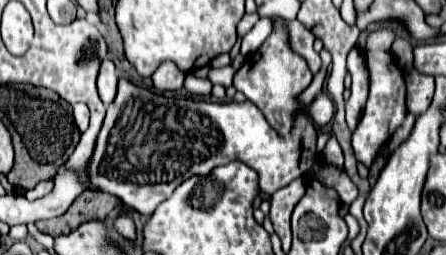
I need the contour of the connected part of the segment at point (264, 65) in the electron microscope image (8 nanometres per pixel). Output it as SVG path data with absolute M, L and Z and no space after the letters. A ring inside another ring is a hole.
M277 21L273 35L251 55L245 59L243 67L235 73L233 85L237 91L241 91L249 101L253 101L265 115L265 119L277 129L281 135L289 133L293 113L303 111L317 128L327 125L333 118L335 106L325 92L319 93L311 103L297 103L297 95L311 83L313 73L307 67L307 61L293 53L287 41L287 33L283 27L283 21Z

